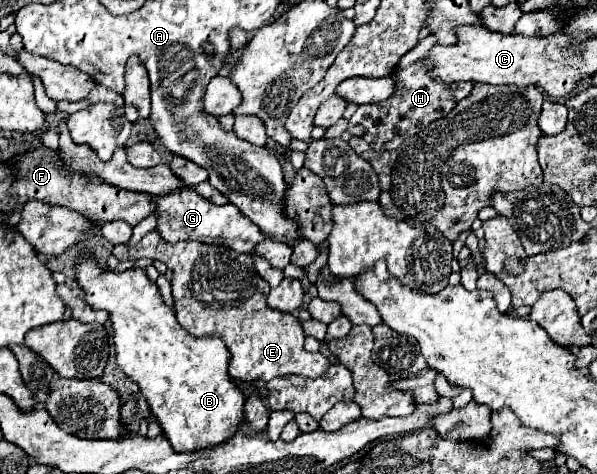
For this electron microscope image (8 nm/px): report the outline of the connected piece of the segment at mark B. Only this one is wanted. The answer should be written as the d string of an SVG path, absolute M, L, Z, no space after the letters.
M82 256L76 264L76 278L80 288L86 294L88 304L96 310L106 310L110 314L114 326L114 344L116 344L116 360L118 366L138 384L140 392L150 404L152 414L162 426L164 436L172 444L176 452L194 452L202 448L214 448L216 444L224 444L230 436L240 430L244 422L244 394L228 376L230 352L226 344L218 336L192 336L186 332L174 316L174 308L166 306L158 286L150 282L144 270L126 270L126 272L110 272L100 270L96 260Z

